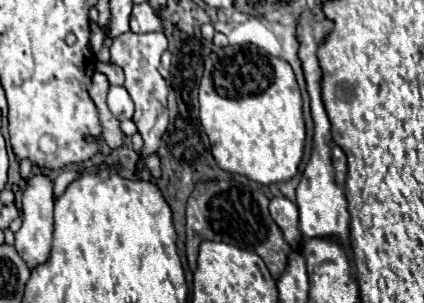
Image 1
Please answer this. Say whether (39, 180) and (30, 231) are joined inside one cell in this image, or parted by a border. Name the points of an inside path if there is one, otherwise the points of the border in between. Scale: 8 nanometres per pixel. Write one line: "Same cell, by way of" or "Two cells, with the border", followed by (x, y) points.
Same cell, by way of (33, 206)

